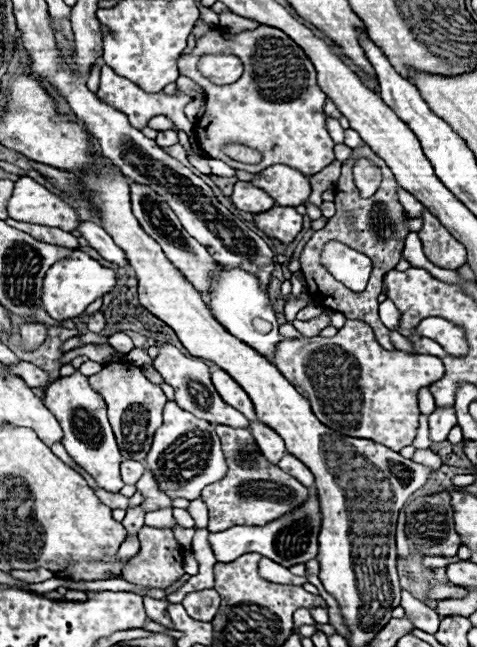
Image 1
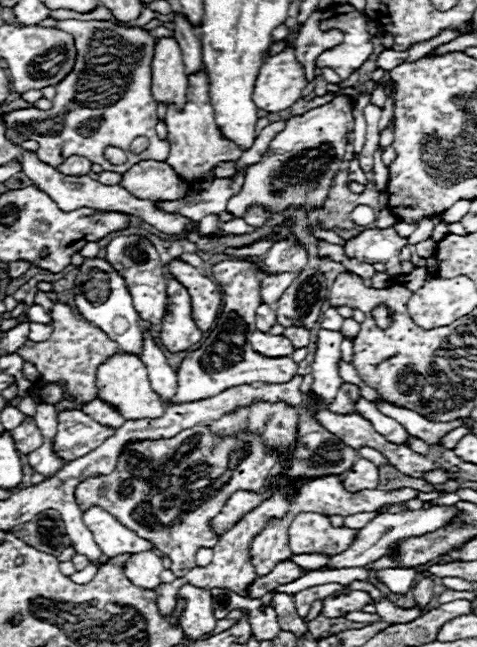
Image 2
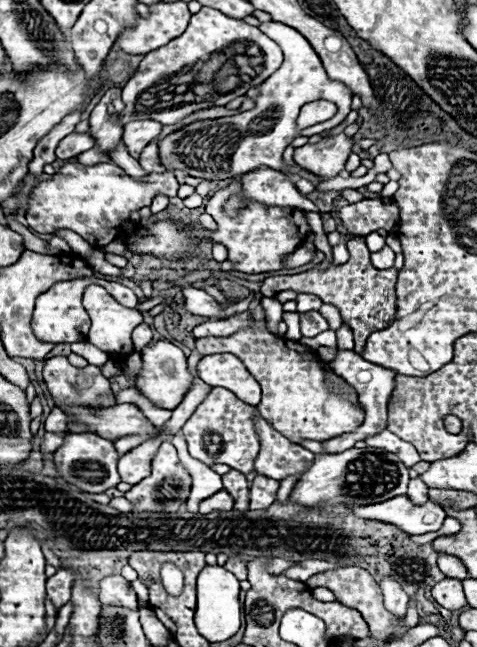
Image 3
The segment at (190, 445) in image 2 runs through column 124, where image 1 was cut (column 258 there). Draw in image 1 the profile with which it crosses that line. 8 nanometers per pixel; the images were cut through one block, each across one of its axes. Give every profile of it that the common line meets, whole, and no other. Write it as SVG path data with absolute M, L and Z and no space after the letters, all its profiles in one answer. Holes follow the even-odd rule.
M216 426L222 442L222 454L228 464L228 472L222 480L202 490L202 500L208 506L210 522L208 530L226 530L228 526L266 526L276 518L282 518L302 506L308 500L308 488L296 482L290 474L284 474L276 464L268 462L252 438L248 428Z

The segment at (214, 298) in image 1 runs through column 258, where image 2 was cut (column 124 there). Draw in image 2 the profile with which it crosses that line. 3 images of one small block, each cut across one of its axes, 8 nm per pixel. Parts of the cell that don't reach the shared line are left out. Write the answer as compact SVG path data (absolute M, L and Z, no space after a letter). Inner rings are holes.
M85 258L83 264L79 267L79 271L92 272L92 270L102 270L108 274L108 286L110 286L110 298L106 296L102 302L88 302L85 299L84 294L78 294L75 297L75 305L79 312L86 318L88 322L96 324L100 330L104 330L108 334L108 338L112 338L116 344L118 344L118 350L120 352L126 352L126 354L136 354L140 356L142 354L142 344L144 344L144 334L142 334L142 328L140 328L140 316L138 312L134 310L132 306L132 298L130 298L130 292L126 290L126 284L124 284L124 278L120 278L120 274L104 260L98 260L98 258ZM112 284L116 290L112 290ZM114 292L114 294L112 294Z

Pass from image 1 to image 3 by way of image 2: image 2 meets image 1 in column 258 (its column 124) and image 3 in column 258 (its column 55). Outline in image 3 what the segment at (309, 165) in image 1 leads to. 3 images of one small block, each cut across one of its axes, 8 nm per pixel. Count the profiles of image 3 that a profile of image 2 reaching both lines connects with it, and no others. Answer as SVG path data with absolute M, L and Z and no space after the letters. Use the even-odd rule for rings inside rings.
M264 22L258 28L264 34L268 34L268 38L272 38L276 44L280 44L280 48L284 52L284 62L282 62L280 70L276 70L276 74L272 74L272 78L268 78L260 84L262 94L256 98L256 108L234 114L234 116L216 118L214 124L212 124L212 120L198 120L170 136L164 136L162 140L158 140L158 144L160 144L158 158L160 158L160 164L168 172L182 170L184 174L194 176L194 178L226 180L226 178L246 174L248 170L256 170L256 166L272 166L276 170L284 170L282 152L296 136L312 136L312 134L330 130L330 128L338 126L352 110L350 108L350 104L352 104L350 88L328 78L326 70L320 64L318 54L314 52L314 48L308 44L308 40L298 30L294 30L282 22ZM314 100L334 102L338 106L336 116L326 122L314 124L310 128L298 130L296 120L298 120L300 108Z

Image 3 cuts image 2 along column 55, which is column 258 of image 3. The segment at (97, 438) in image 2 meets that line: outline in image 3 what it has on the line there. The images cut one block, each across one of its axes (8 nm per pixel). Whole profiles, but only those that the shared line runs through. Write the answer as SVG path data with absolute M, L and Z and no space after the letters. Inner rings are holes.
M214 388L182 426L182 434L188 442L190 456L204 462L206 466L228 464L230 468L240 470L242 474L252 472L252 458L260 450L260 442L252 426L252 414L254 406L241 401L230 390Z

